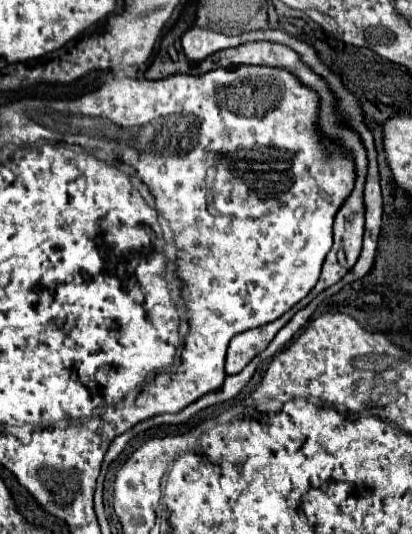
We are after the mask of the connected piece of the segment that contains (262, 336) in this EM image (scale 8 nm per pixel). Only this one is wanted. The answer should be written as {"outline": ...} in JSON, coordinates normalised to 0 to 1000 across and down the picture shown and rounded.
{"outline":[[[694,588],[694,596],[675,596],[655,603],[655,610],[631,610],[617,618],[587,622],[558,640],[558,655],[549,667],[549,700],[583,697],[621,663],[631,663],[670,629],[670,622],[709,596],[709,588]]]}

